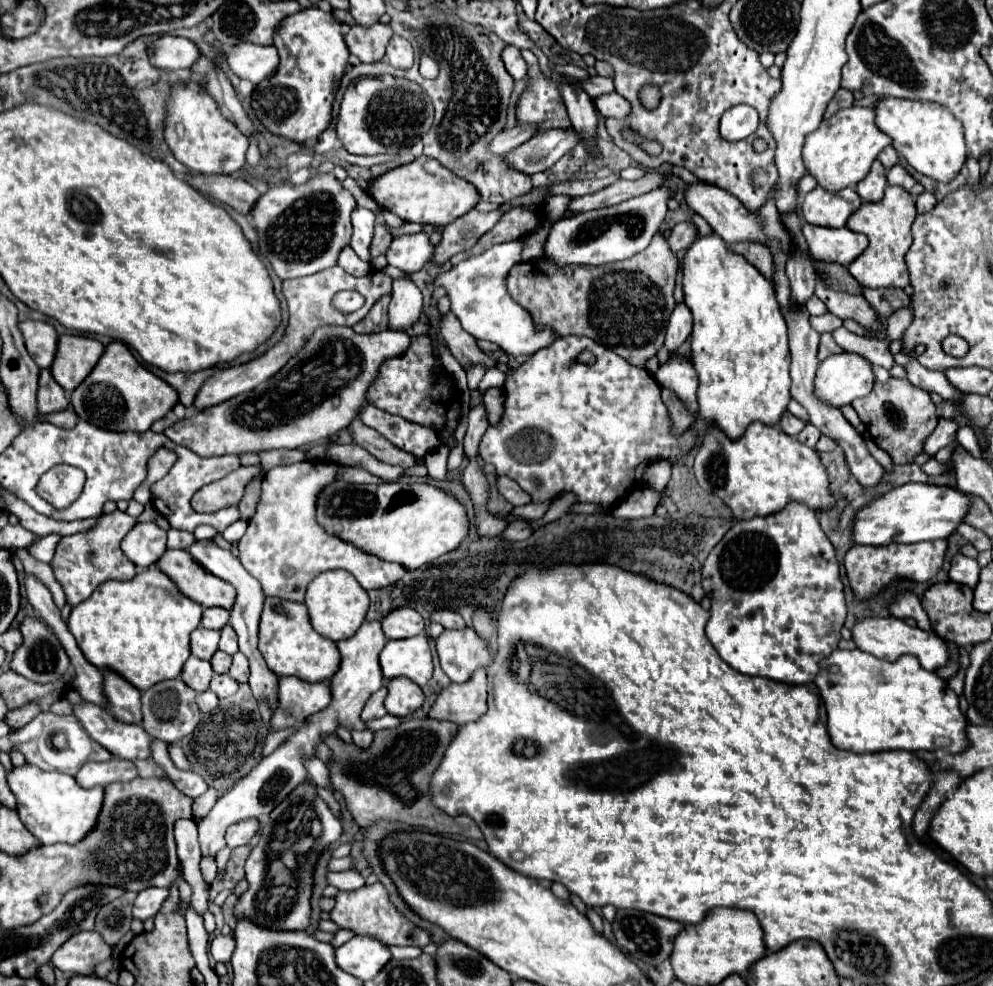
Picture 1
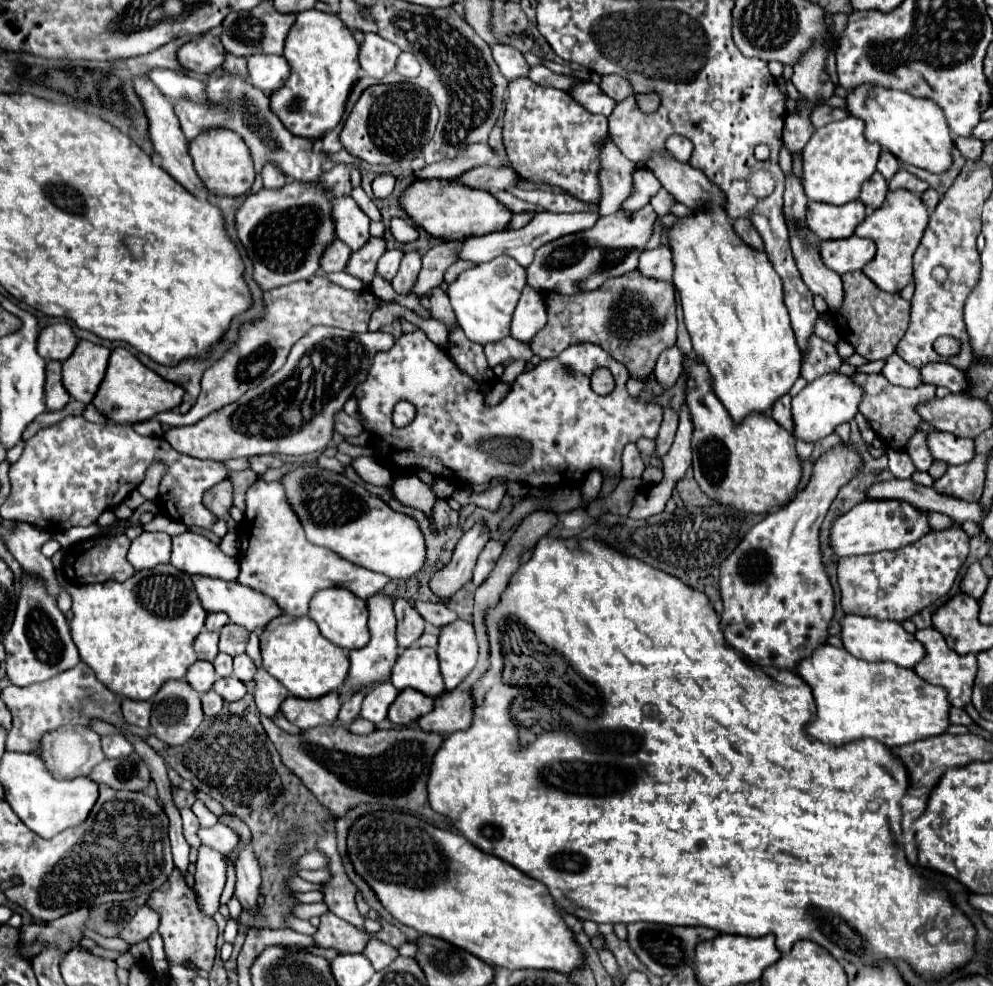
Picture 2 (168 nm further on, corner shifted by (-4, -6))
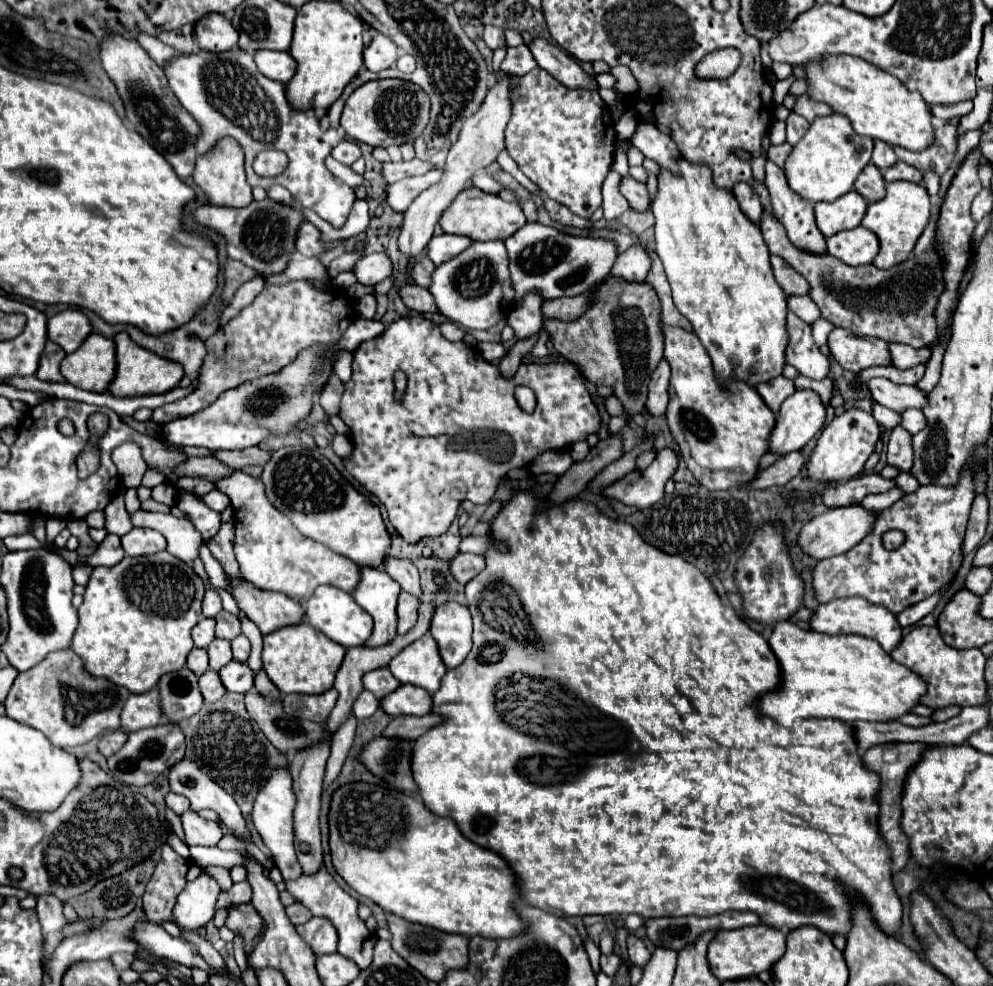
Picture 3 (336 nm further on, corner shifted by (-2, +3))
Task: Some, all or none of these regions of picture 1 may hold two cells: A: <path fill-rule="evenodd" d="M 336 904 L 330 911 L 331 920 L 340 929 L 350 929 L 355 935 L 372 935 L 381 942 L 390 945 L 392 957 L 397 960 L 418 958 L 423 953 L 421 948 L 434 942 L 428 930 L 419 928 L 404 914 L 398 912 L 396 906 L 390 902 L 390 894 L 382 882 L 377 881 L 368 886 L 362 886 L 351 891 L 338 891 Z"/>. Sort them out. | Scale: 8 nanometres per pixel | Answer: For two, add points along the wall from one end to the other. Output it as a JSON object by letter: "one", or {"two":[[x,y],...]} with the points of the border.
{"A":{"two":[[390,946],[392,944],[413,945],[420,949]]}}

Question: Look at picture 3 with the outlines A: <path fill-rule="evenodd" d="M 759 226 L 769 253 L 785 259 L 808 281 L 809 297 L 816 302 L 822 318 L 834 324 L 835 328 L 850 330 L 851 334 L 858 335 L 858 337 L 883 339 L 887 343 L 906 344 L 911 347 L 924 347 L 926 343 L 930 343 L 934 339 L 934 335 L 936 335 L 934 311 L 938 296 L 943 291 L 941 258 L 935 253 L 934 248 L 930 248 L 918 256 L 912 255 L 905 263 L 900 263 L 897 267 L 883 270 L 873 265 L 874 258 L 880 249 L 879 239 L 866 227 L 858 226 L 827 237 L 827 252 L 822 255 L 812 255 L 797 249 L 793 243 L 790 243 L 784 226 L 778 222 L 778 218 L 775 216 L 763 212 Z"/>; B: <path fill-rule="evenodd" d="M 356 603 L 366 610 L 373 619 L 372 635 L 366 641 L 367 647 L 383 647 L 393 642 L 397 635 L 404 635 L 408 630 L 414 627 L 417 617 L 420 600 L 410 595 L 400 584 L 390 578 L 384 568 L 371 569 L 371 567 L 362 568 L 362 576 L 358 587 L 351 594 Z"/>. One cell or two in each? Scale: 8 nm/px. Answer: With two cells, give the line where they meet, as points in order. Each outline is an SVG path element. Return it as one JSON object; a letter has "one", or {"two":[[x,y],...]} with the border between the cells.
{"A":{"two":[[827,251],[829,254],[850,265],[872,264]]},"B":{"two":[[402,589],[396,602],[397,633]]}}

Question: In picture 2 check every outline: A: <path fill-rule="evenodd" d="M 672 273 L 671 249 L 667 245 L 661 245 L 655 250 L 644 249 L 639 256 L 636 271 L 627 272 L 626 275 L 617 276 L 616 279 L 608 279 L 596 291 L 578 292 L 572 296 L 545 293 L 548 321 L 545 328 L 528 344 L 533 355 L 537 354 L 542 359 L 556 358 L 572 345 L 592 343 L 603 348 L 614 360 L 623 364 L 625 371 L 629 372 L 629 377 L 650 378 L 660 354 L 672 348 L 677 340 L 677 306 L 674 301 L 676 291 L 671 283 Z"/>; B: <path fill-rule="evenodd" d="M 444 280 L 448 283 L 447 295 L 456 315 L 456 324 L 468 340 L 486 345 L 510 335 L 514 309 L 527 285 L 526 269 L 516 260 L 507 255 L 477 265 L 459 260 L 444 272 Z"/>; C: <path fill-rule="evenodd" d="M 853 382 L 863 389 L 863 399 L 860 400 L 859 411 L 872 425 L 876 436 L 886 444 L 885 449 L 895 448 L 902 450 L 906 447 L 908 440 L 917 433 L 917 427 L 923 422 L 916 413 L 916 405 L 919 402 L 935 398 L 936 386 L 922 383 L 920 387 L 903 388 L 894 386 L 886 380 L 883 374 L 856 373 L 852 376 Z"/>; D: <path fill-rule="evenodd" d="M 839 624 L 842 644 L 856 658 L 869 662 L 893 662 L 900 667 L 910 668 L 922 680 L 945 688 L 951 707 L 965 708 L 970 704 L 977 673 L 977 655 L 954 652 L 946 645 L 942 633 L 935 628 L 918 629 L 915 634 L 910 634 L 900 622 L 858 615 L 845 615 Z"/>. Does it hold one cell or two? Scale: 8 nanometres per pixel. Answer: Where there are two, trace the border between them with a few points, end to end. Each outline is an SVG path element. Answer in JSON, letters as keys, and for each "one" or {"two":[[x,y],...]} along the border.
{"A":{"two":[[636,271],[644,277],[662,279],[670,283]]},"B":{"two":[[475,265],[464,269],[448,284]]},"C":"one","D":{"two":[[914,634],[913,636],[923,648],[924,655],[922,659],[910,668]]}}

